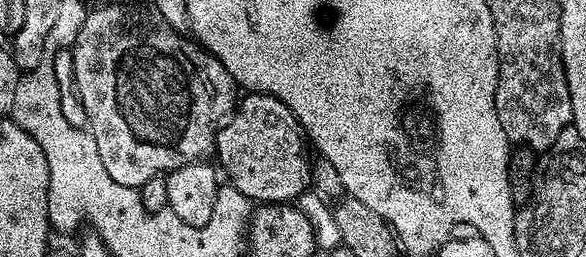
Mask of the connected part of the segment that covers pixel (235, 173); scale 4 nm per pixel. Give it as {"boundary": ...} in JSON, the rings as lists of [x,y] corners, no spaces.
{"boundary":[[[247,91],[238,98],[231,116],[220,125],[219,132],[215,134],[214,156],[219,157],[217,165],[222,176],[241,195],[245,195],[248,201],[278,205],[294,202],[308,192],[311,185],[312,162],[307,161],[306,148],[308,149],[305,134],[299,128],[299,121],[291,114],[291,109],[285,107],[285,103],[281,103],[281,99],[268,93]]]}

